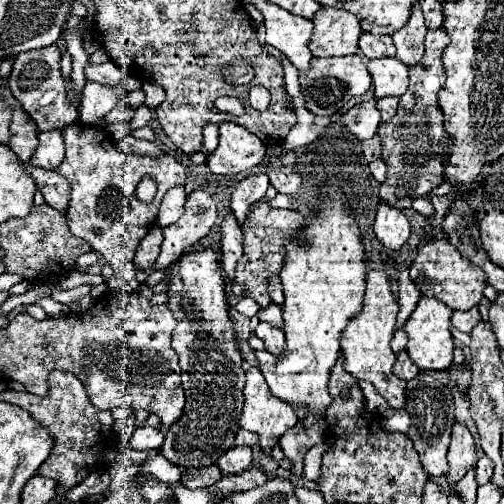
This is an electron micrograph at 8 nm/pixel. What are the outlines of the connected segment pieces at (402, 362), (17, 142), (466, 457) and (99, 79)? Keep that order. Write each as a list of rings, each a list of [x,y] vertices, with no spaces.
[[[402,351],[398,357],[396,357],[396,363],[394,363],[394,375],[402,381],[408,381],[408,379],[414,379],[416,375],[420,373],[420,369],[410,363],[410,357],[406,351]]]
[[[14,109],[8,145],[24,163],[30,161],[38,147],[38,127],[32,123],[32,119],[28,119],[28,113],[24,109]]]
[[[456,423],[452,429],[452,441],[448,449],[448,463],[450,463],[450,473],[448,473],[448,485],[456,485],[468,469],[472,469],[478,461],[476,455],[476,443],[474,437],[470,435],[466,425]]]
[[[108,59],[102,65],[86,65],[84,71],[86,71],[86,77],[90,81],[96,81],[96,83],[106,85],[106,87],[114,87],[124,77],[120,67],[116,67],[116,63],[112,63],[112,59]]]

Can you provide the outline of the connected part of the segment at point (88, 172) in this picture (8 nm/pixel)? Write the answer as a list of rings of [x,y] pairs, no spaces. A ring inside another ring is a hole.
[[[74,123],[64,127],[62,135],[66,159],[62,167],[58,167],[58,173],[64,175],[72,185],[70,207],[66,213],[68,227],[76,237],[86,239],[92,249],[98,251],[108,265],[112,265],[114,275],[107,280],[109,292],[137,291],[136,267],[132,263],[134,253],[154,225],[164,193],[176,185],[186,185],[186,169],[172,155],[164,155],[160,159],[126,155],[114,145],[114,139],[104,129],[94,125]],[[150,173],[154,173],[158,193],[154,201],[146,205],[134,197],[134,191]]]

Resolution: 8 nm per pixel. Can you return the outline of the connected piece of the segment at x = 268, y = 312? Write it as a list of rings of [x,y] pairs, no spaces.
[[[270,303],[268,307],[258,311],[258,319],[266,321],[266,323],[270,323],[274,327],[282,327],[282,309],[276,303]]]

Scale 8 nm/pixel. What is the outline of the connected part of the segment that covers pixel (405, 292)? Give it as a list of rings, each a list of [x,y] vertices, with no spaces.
[[[408,269],[400,271],[400,277],[398,277],[398,283],[400,283],[400,289],[398,289],[398,305],[400,305],[400,311],[398,311],[398,319],[396,319],[396,327],[404,327],[404,323],[408,321],[408,317],[412,315],[412,311],[416,309],[416,303],[420,299],[420,289],[412,283],[410,275],[408,275]]]

